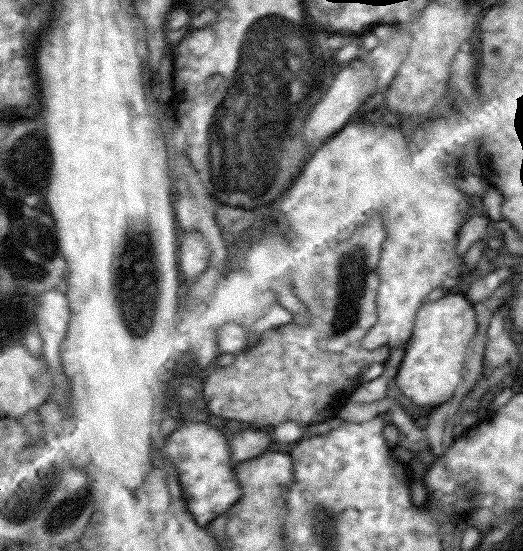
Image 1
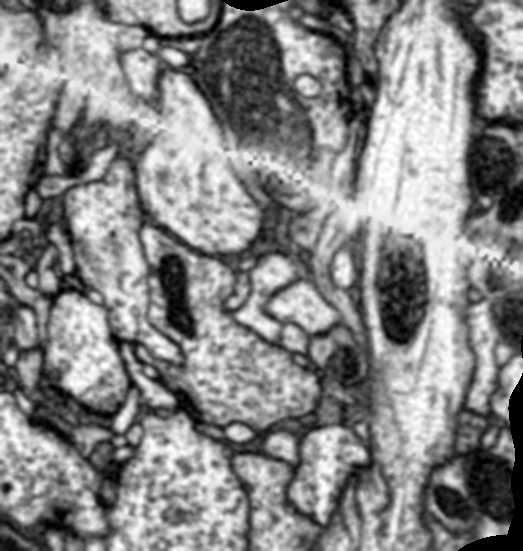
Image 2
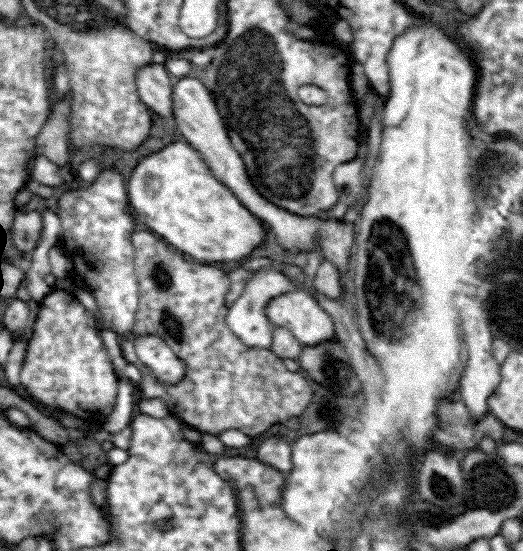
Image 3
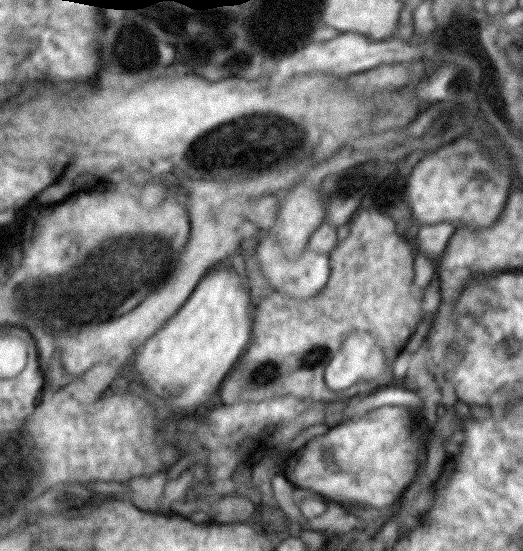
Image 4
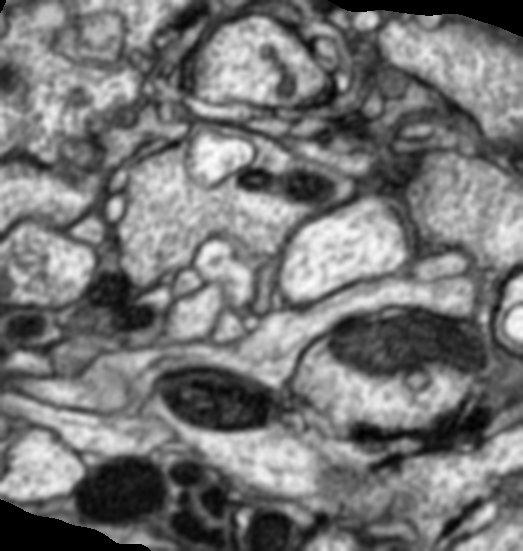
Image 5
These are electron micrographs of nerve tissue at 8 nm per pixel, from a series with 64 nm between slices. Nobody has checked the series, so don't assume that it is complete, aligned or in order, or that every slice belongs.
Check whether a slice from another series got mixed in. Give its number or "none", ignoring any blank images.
none

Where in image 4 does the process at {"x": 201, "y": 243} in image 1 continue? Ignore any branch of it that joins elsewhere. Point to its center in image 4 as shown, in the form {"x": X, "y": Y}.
{"x": 265, "y": 208}

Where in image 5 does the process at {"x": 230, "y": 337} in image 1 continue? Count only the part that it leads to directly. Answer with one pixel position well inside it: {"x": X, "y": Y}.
{"x": 186, "y": 281}

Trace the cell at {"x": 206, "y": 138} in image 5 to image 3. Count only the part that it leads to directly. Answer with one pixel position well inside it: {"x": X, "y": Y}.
{"x": 151, "y": 351}

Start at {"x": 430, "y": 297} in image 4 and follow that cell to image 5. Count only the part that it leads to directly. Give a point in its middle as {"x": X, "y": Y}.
{"x": 116, "y": 181}

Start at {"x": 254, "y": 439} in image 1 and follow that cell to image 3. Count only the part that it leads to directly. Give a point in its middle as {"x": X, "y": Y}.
{"x": 274, "y": 452}

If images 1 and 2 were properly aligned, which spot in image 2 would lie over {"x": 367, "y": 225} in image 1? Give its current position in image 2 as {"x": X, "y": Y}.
{"x": 155, "y": 226}

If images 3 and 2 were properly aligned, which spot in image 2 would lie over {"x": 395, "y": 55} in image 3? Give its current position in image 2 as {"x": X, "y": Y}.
{"x": 391, "y": 46}

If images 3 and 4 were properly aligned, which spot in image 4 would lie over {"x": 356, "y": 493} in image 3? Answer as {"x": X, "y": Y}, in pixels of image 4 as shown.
{"x": 477, "y": 160}

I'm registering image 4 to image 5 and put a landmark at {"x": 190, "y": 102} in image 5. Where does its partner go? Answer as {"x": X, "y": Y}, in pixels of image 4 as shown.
{"x": 406, "y": 396}

